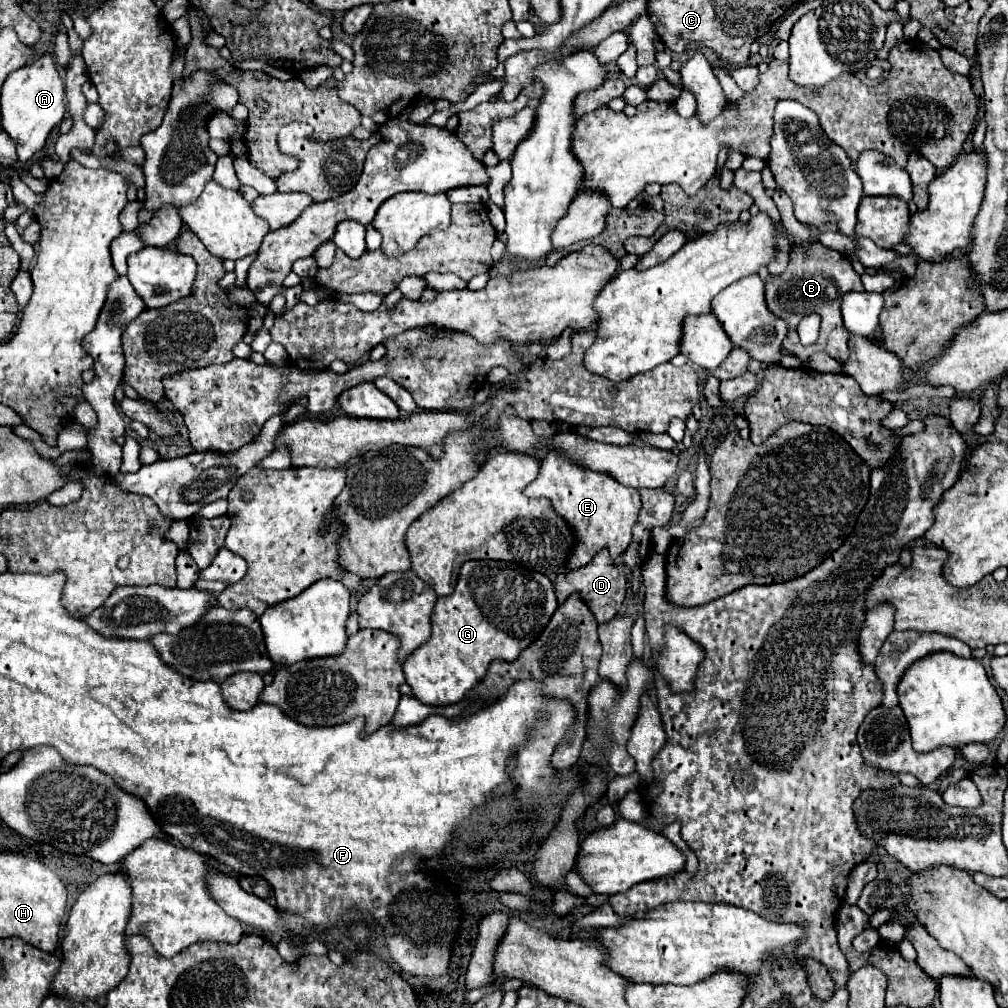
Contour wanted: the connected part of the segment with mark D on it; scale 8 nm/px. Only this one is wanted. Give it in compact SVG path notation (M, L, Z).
M602 550L590 564L586 564L584 568L578 570L570 570L566 574L558 574L556 582L554 582L554 592L558 598L558 604L564 604L564 600L572 594L578 594L584 602L588 602L594 618L598 620L598 624L602 622L610 622L610 618L614 618L624 602L626 596L626 576L622 572L618 572L618 568L610 562L608 550Z

